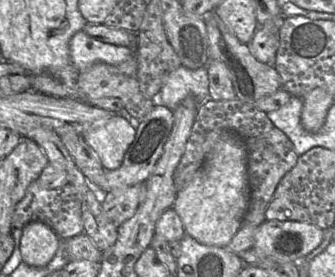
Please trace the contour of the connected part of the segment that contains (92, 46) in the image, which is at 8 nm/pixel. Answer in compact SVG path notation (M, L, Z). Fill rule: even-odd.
M80 30L69 43L70 60L79 72L84 72L97 62L117 65L133 54L134 49L117 46L95 39Z

